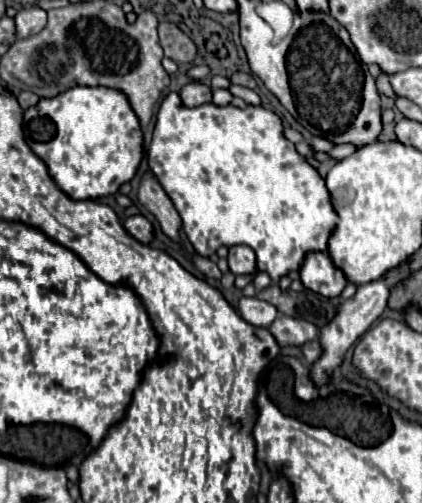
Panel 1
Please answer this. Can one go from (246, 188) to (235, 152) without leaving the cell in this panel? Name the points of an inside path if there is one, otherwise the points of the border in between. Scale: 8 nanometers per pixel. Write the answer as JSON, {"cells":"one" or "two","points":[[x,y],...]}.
{"cells":"one","points":[[237,189]]}

